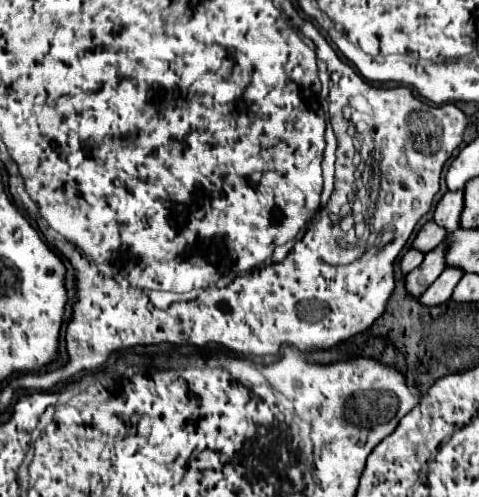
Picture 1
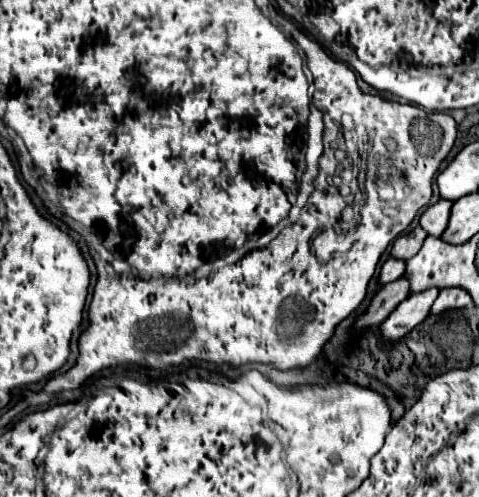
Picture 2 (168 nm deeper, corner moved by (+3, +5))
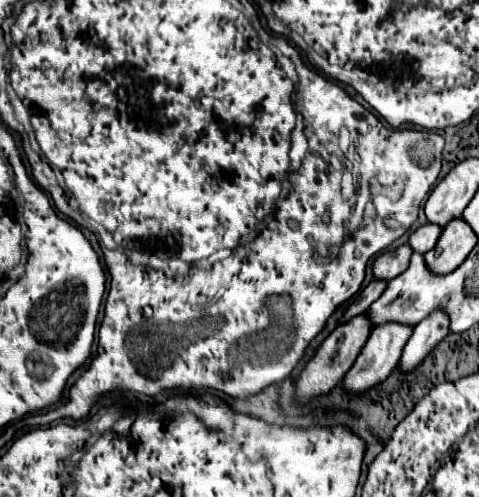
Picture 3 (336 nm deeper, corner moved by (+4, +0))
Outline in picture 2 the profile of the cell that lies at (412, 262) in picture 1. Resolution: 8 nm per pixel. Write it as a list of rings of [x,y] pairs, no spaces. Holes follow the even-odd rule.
[[[388,258],[380,270],[380,276],[378,276],[378,284],[384,286],[388,282],[394,282],[398,280],[400,276],[404,274],[404,262],[402,260],[394,260],[394,258]]]

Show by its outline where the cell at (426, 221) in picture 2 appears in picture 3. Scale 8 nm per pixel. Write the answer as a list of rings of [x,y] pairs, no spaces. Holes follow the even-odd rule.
[[[425,223],[425,225],[421,225],[421,227],[409,237],[409,245],[413,247],[413,251],[427,253],[429,249],[435,247],[441,231],[443,231],[443,229],[441,229],[439,225],[435,225],[435,223]]]

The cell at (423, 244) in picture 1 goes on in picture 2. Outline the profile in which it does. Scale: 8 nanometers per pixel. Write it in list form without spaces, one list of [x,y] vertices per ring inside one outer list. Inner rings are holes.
[[[416,226],[412,232],[396,238],[394,246],[392,246],[392,258],[398,258],[398,260],[408,260],[412,256],[418,254],[418,250],[422,248],[422,242],[424,242],[426,234],[420,226]]]

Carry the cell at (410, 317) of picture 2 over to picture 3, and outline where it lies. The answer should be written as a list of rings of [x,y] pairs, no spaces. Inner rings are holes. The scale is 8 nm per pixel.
[[[383,323],[383,325],[377,325],[367,343],[363,345],[361,353],[359,353],[359,359],[355,361],[355,365],[347,371],[345,375],[345,389],[349,391],[355,391],[355,393],[361,393],[381,381],[385,381],[389,377],[389,373],[397,367],[399,359],[401,359],[401,353],[403,353],[403,347],[407,343],[407,339],[411,337],[413,333],[413,327],[411,325],[403,325],[403,323]]]

